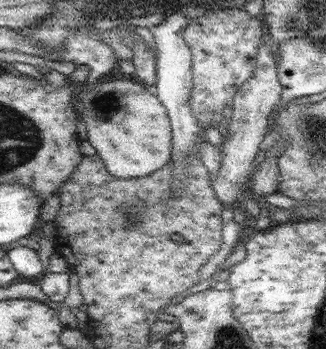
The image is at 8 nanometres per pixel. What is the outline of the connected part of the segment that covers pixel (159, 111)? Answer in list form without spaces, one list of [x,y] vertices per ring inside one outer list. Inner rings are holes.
[[[110,81],[85,92],[80,97],[78,117],[86,123],[87,140],[114,177],[144,177],[170,161],[173,129],[166,107],[153,91],[134,81]]]

